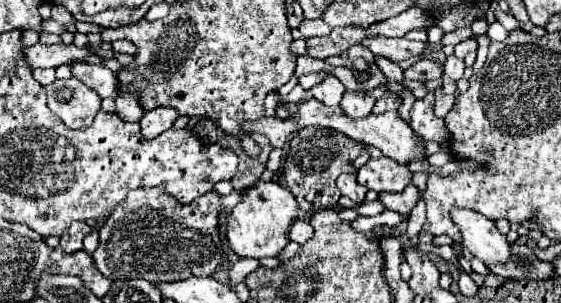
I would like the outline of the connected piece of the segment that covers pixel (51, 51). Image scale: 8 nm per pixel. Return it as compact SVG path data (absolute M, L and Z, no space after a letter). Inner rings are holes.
M35 44L35 46L23 50L23 56L25 56L29 68L33 68L33 70L35 68L59 68L61 64L69 64L73 60L83 60L85 56L89 56L91 53L86 48L75 48L73 44L71 46Z

